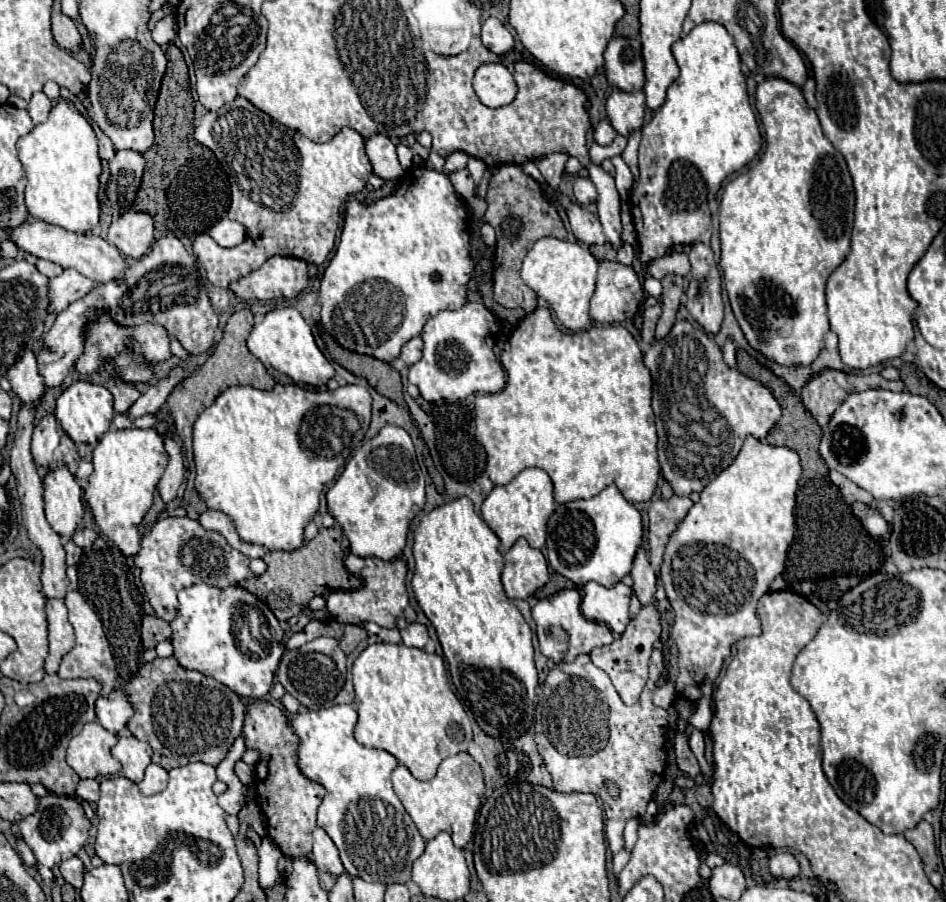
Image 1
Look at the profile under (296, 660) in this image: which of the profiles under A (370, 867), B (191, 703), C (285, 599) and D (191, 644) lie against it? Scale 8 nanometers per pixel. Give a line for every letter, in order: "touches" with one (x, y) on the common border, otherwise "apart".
A: touches (316, 709)
B: apart
C: apart
D: touches (278, 665)

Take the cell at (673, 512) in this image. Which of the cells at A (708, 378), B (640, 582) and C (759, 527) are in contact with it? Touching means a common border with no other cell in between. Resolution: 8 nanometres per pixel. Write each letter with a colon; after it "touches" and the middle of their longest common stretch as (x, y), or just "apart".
A: touches (681, 495)
B: touches (649, 561)
C: touches (671, 535)

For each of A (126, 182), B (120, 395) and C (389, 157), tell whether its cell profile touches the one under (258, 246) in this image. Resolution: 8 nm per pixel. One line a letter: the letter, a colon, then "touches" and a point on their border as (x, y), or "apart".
A: apart
B: apart
C: touches (367, 155)

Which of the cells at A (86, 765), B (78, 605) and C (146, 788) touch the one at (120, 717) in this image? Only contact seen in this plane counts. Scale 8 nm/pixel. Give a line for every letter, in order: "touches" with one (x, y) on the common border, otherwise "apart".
A: touches (106, 729)
B: touches (109, 693)
C: apart

